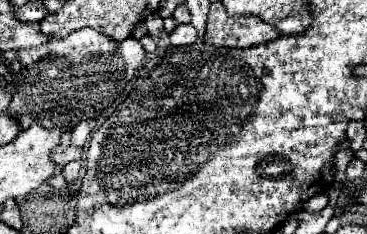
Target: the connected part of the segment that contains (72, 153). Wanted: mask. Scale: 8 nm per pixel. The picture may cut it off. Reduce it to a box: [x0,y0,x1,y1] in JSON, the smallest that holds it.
[53,131,83,167]

